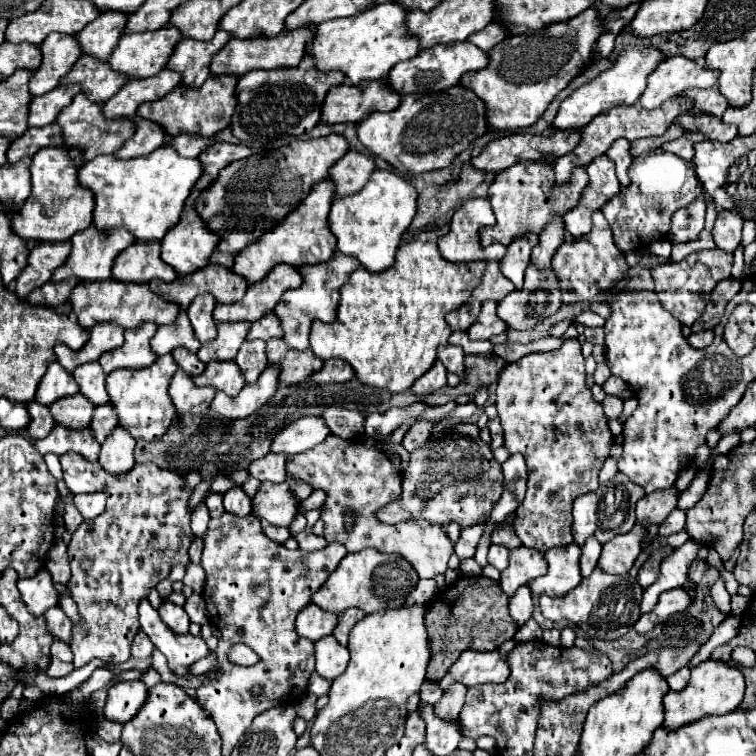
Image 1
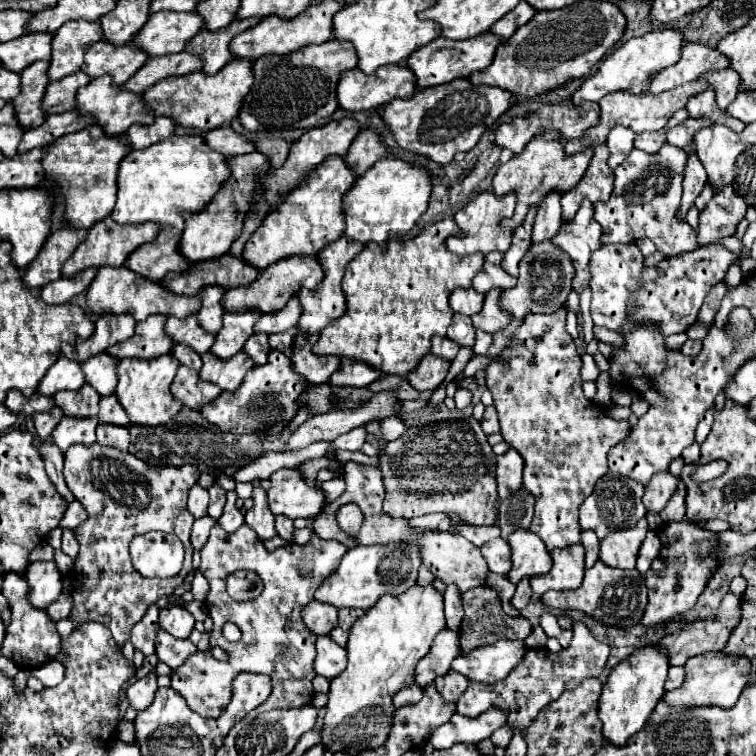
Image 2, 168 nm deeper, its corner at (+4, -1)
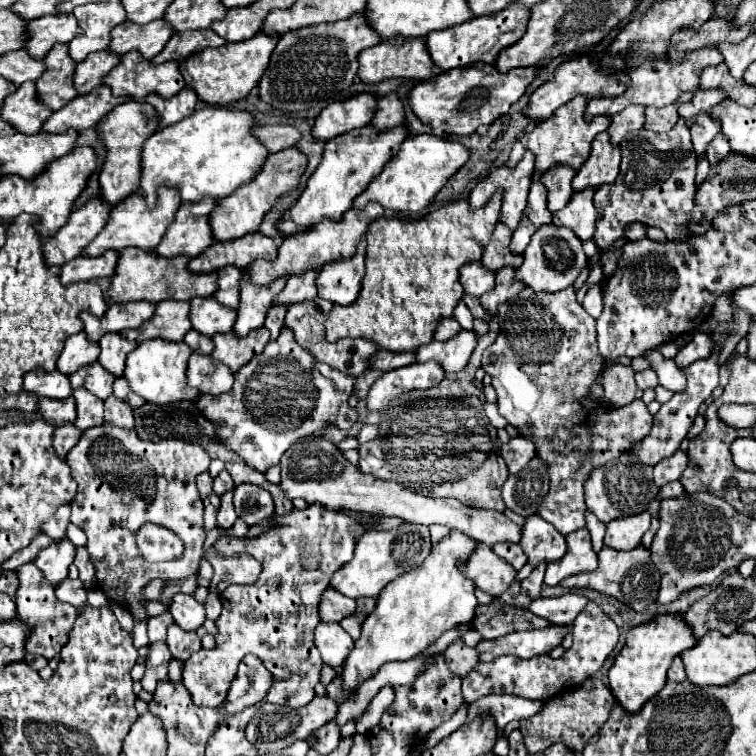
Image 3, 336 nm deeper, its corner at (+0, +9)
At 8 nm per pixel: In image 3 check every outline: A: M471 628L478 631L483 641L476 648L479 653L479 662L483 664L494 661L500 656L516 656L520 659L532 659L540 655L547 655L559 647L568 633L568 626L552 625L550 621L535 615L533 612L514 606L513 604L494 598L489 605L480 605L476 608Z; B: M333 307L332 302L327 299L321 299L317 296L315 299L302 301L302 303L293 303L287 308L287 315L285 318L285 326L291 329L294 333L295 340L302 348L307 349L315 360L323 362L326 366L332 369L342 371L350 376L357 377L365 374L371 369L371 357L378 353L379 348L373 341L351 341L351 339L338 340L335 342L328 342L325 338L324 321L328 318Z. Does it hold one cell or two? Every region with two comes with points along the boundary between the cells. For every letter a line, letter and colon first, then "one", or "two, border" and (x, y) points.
A: two, border (550, 624), (539, 629), (508, 632), (495, 638), (482, 639)
B: one

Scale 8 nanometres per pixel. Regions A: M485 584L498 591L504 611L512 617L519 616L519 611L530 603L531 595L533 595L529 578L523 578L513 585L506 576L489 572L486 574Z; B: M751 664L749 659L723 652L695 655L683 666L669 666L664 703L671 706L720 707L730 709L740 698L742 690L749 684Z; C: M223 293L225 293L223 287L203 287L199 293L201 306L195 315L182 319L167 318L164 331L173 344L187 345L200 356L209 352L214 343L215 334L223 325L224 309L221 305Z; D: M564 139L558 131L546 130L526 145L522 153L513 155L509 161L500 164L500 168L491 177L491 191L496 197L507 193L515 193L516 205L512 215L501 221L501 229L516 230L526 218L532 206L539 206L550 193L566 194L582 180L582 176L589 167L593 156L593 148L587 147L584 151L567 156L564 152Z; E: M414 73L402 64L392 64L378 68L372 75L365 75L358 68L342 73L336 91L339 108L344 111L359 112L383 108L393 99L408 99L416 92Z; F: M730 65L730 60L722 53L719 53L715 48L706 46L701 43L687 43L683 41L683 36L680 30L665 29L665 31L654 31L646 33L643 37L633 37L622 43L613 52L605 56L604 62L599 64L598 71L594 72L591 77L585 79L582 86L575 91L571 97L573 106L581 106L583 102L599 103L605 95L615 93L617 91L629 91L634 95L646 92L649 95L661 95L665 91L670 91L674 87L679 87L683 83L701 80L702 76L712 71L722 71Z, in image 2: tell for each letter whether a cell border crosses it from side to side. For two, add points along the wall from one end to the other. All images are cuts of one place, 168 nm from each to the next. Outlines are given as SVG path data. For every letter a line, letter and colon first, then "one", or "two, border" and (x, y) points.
A: two, border (515, 585), (514, 592), (509, 598), (508, 603), (518, 612)
B: two, border (683, 666), (684, 678), (681, 684), (665, 692)
C: two, border (195, 315), (197, 322), (205, 330), (214, 334)
D: one
E: one
F: two, border (684, 43), (680, 49), (679, 58), (671, 65), (662, 68), (649, 81), (646, 91)

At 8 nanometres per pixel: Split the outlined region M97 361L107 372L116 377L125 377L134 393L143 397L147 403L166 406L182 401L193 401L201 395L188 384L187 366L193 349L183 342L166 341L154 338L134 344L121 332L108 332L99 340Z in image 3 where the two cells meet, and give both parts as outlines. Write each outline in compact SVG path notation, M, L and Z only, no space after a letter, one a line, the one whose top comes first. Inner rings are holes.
M108 332L99 340L100 352L97 361L107 372L123 377L127 355L136 346L137 344L123 337L121 332Z
M159 338L142 341L127 355L123 377L134 393L143 397L147 403L166 406L182 401L195 402L201 393L190 386L187 380L187 366L192 353L193 349L183 342Z

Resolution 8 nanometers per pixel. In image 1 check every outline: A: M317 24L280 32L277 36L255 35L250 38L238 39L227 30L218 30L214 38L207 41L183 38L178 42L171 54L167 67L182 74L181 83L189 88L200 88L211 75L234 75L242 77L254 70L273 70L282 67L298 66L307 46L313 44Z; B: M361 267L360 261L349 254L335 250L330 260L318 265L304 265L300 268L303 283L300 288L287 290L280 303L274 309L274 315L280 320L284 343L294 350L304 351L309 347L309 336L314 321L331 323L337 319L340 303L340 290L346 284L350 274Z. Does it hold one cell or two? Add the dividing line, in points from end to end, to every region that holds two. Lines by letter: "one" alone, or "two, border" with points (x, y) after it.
A: two, border (232, 36), (211, 58), (209, 64), (211, 74)
B: one

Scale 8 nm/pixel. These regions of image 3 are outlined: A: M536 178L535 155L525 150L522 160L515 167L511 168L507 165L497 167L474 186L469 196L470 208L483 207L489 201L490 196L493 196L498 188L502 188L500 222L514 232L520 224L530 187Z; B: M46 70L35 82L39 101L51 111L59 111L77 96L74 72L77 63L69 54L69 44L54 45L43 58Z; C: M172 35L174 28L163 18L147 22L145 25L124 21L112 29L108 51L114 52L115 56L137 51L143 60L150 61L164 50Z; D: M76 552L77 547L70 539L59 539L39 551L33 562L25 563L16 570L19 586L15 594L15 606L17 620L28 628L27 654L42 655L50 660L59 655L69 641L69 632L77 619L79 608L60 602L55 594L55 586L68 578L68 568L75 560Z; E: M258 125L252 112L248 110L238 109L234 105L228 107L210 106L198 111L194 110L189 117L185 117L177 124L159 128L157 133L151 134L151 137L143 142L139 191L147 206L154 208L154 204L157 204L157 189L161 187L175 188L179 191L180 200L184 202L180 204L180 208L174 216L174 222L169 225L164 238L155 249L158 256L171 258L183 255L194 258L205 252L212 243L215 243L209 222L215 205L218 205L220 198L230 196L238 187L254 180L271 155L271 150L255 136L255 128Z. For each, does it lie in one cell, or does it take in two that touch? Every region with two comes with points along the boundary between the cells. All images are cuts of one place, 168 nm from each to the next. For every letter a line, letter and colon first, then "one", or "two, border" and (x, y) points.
A: one
B: one
C: one
D: two, border (33, 561), (42, 575), (54, 586)
E: two, border (218, 200), (215, 197), (205, 197), (192, 203), (184, 203)

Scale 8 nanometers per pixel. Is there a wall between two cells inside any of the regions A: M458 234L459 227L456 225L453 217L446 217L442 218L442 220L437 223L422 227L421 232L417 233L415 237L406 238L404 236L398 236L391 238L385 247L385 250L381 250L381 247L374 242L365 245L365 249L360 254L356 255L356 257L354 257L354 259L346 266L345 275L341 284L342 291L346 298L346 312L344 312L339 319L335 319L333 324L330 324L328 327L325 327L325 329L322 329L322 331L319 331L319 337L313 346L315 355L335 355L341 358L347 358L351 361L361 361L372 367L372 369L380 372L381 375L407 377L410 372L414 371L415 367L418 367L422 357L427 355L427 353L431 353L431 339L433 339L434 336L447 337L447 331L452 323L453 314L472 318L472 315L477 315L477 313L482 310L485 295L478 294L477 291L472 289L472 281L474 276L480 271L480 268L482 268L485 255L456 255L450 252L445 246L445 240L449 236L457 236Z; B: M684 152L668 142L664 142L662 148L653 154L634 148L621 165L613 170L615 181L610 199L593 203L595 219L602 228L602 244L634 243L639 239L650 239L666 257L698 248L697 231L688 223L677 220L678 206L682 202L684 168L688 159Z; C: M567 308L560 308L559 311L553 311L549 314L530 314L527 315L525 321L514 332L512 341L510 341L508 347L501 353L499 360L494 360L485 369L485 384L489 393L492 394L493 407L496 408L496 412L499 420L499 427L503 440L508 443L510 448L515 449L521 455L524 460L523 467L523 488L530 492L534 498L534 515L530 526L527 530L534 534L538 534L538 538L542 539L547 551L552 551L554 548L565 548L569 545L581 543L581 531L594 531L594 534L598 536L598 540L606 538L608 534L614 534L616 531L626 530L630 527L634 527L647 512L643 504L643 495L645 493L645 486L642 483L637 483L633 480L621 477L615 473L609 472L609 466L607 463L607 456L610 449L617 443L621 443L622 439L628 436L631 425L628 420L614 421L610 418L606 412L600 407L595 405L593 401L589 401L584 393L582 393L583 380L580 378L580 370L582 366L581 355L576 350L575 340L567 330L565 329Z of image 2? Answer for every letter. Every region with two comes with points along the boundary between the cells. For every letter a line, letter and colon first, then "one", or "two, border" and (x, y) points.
A: two, border (471, 286), (468, 288), (458, 287), (449, 296), (448, 303), (453, 313)
B: one
C: two, border (609, 472), (606, 472), (595, 483), (592, 491), (578, 507), (577, 520), (581, 530)

